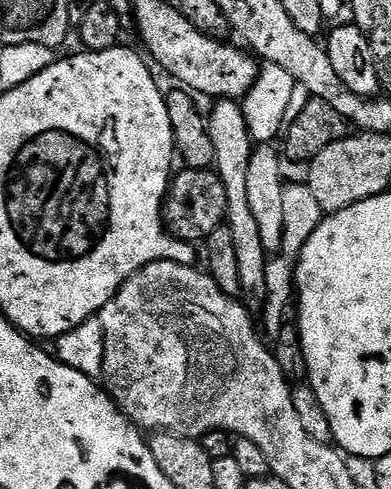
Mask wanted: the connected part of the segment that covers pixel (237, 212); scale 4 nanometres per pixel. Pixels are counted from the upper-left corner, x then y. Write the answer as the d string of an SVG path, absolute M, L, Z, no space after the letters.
M218 100L213 106L215 107L207 115L208 132L211 134L212 144L215 146L215 170L227 191L226 224L231 229L231 237L234 238L242 294L248 302L263 303L267 293L266 269L269 253L263 249L263 241L259 236L259 225L256 224L255 217L252 216L247 192L248 166L255 145L249 136L246 117L243 115L240 102Z

